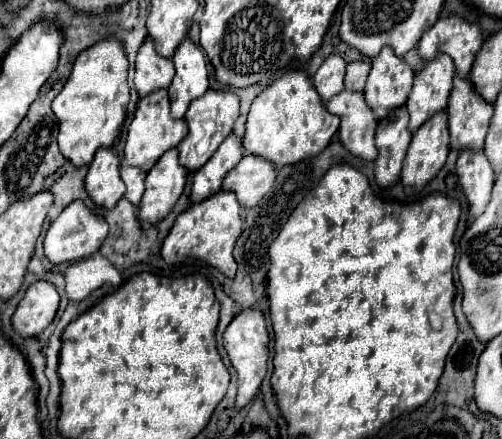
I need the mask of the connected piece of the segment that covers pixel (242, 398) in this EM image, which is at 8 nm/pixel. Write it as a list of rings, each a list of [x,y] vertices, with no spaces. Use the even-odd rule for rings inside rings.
[[[248,309],[248,311],[238,313],[224,333],[224,349],[230,357],[230,363],[236,369],[236,377],[238,377],[238,395],[236,395],[236,405],[234,405],[236,411],[250,405],[252,399],[260,391],[262,379],[268,369],[268,355],[270,355],[268,343],[270,343],[270,337],[266,331],[266,321],[258,309]]]

